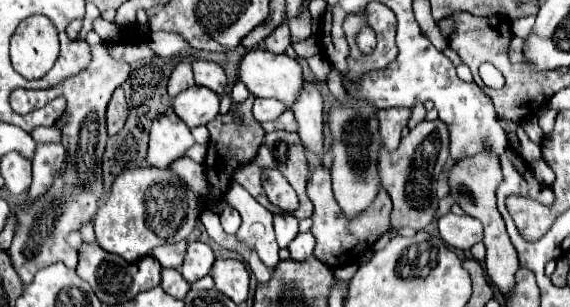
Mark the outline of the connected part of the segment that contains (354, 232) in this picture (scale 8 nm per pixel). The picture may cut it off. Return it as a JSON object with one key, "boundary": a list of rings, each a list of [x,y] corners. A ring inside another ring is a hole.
{"boundary":[[[317,166],[307,182],[307,196],[313,202],[315,210],[313,210],[313,226],[311,226],[311,234],[315,236],[317,244],[315,244],[315,258],[319,258],[323,264],[327,264],[329,268],[339,268],[341,262],[357,262],[359,256],[369,250],[387,230],[391,230],[391,222],[389,222],[389,214],[391,214],[391,198],[389,194],[381,188],[379,190],[379,198],[373,200],[373,204],[363,210],[359,216],[355,218],[347,218],[343,214],[343,210],[339,208],[337,200],[333,198],[333,190],[331,190],[331,172],[323,166]]]}

